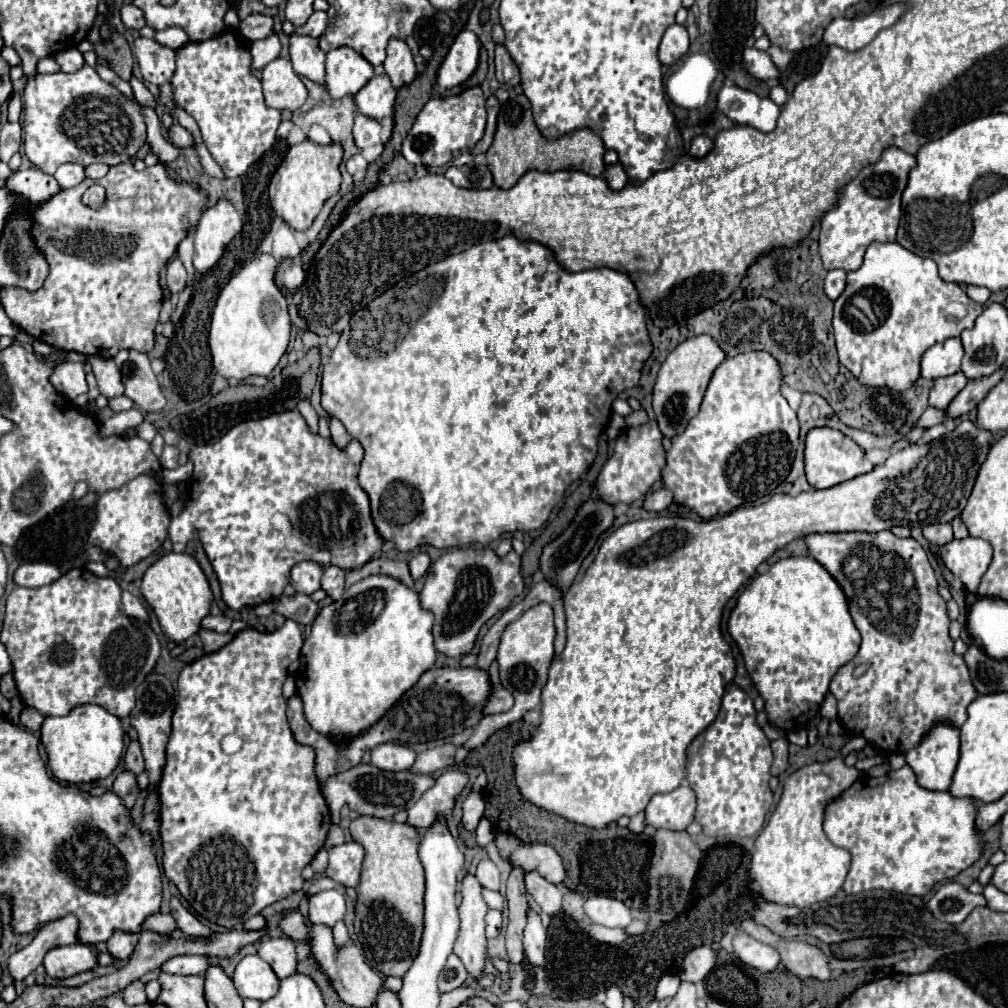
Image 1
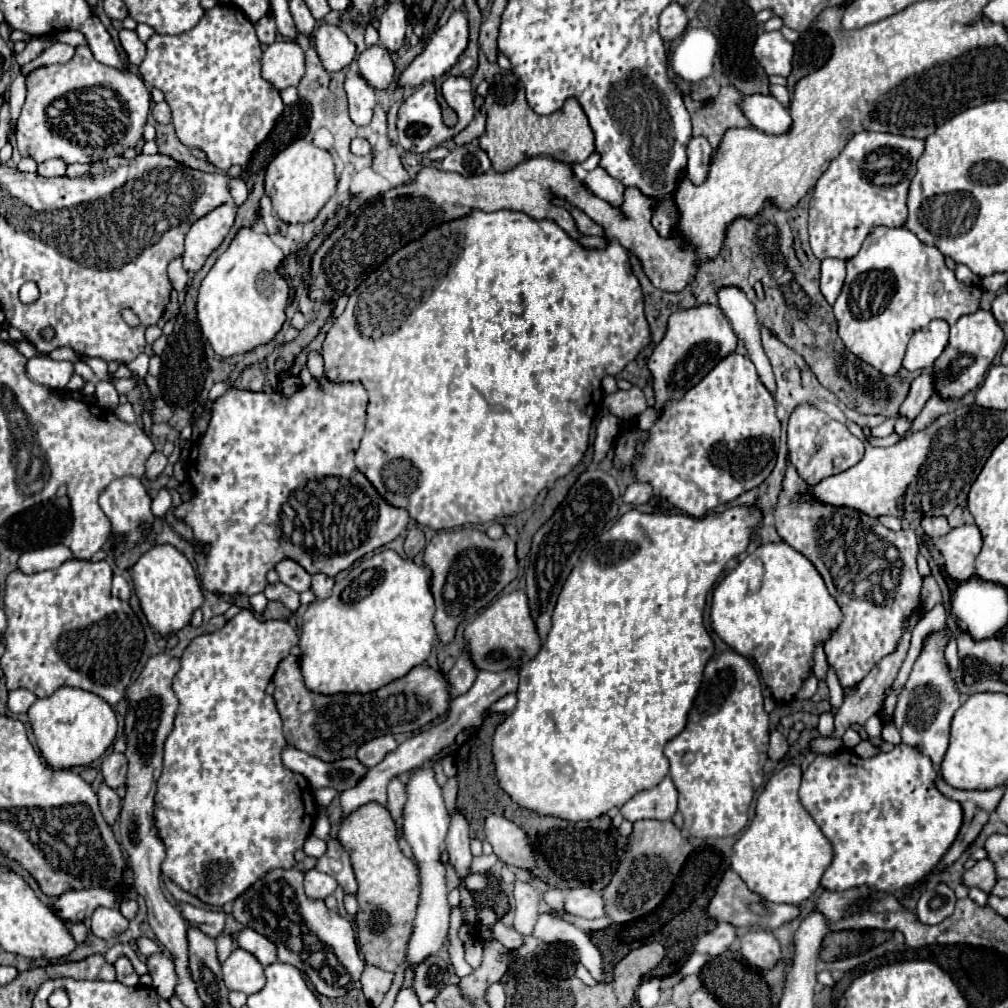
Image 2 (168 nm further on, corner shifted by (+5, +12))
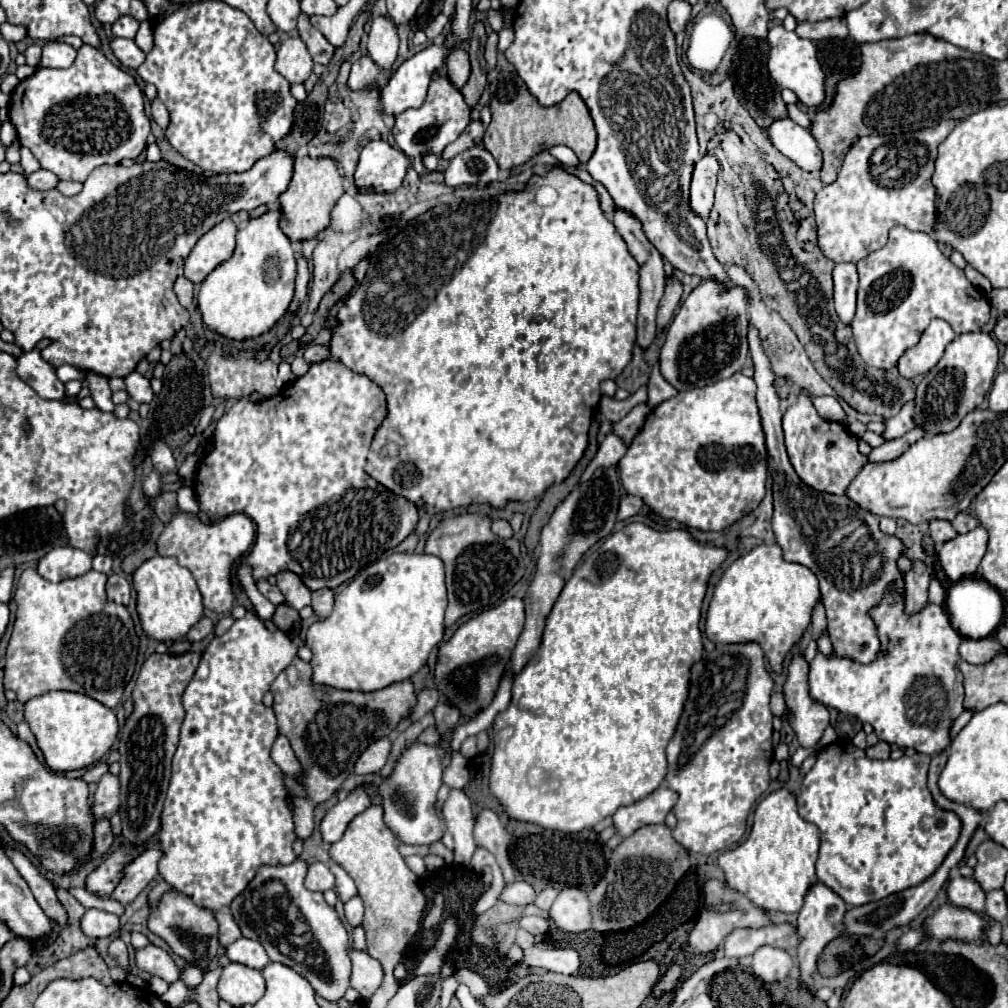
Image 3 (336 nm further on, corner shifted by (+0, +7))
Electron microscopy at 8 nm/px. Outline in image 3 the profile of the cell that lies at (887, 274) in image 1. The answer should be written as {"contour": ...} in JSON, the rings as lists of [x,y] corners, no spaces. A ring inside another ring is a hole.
{"contour":[[[894,227],[890,231],[888,243],[858,263],[858,275],[860,275],[858,309],[856,309],[856,317],[852,321],[852,331],[854,331],[854,341],[856,341],[860,357],[872,367],[878,367],[878,369],[896,367],[900,355],[918,343],[922,331],[928,327],[930,319],[934,319],[934,317],[946,319],[952,325],[956,335],[980,331],[980,327],[986,325],[990,319],[990,303],[988,303],[984,291],[974,287],[966,279],[964,271],[960,267],[956,267],[938,249],[936,239],[922,231]]]}

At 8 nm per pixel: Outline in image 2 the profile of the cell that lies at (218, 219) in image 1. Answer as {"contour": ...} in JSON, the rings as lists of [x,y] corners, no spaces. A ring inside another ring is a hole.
{"contour":[[[227,202],[219,208],[211,210],[207,216],[199,218],[185,236],[185,252],[183,252],[183,266],[189,272],[201,270],[207,256],[223,242],[235,222],[237,206]]]}

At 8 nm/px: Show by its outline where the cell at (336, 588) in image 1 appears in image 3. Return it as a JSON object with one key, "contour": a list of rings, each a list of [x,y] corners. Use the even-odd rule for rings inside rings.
{"contour":[[[320,589],[320,591],[314,591],[312,593],[312,603],[310,607],[314,609],[314,613],[320,617],[320,619],[326,619],[330,613],[332,613],[332,607],[334,607],[334,593],[330,589]]]}

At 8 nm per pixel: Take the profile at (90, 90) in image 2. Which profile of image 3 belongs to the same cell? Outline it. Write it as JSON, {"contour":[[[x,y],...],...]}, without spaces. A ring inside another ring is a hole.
{"contour":[[[82,45],[78,57],[68,69],[48,69],[38,67],[30,77],[22,79],[10,95],[8,115],[16,127],[18,139],[28,147],[40,161],[42,169],[56,173],[58,179],[70,179],[84,183],[86,177],[98,165],[116,165],[124,157],[136,159],[144,147],[150,133],[150,121],[144,113],[144,95],[136,85],[134,77],[124,69],[112,65],[96,47]]]}

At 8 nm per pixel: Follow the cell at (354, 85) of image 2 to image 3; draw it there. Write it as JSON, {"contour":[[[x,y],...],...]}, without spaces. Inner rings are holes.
{"contour":[[[362,55],[358,61],[352,63],[352,73],[348,79],[348,85],[352,89],[376,85],[376,79],[378,79],[378,65],[368,55]]]}

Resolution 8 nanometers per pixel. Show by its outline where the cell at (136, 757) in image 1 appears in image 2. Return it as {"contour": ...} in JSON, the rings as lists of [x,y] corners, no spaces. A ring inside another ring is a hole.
{"contour":[[[111,752],[101,766],[103,778],[111,788],[119,788],[121,784],[125,784],[125,776],[127,776],[127,756],[123,752]]]}

